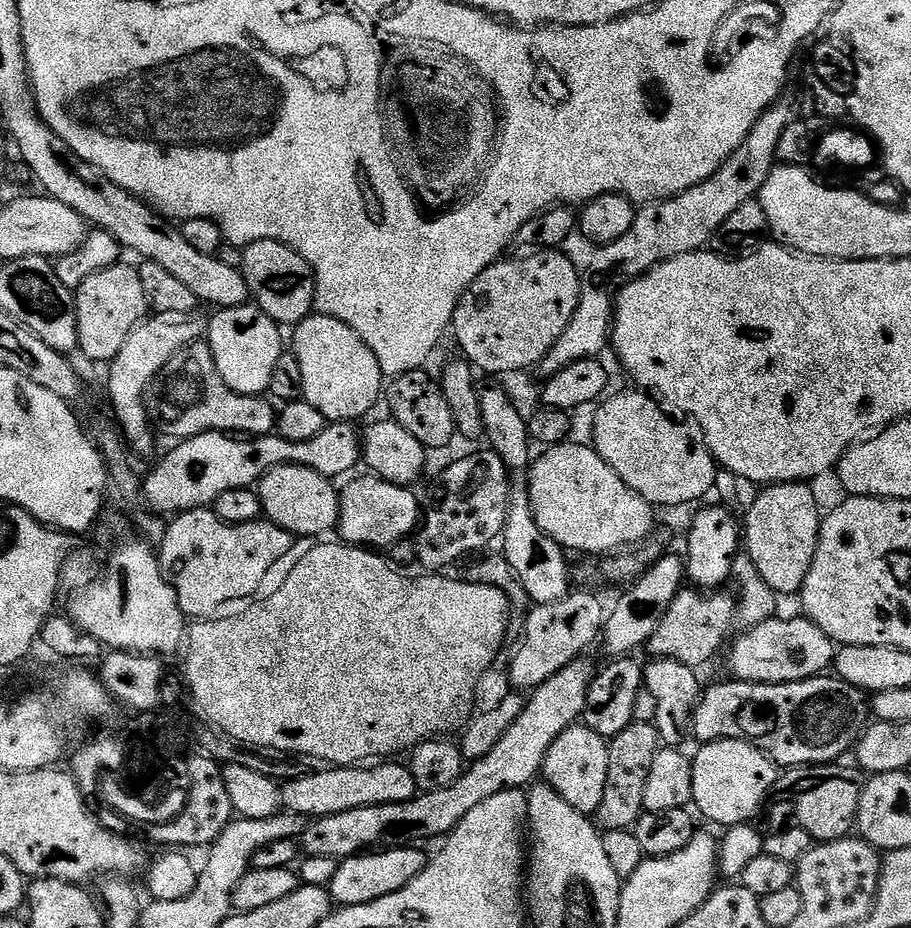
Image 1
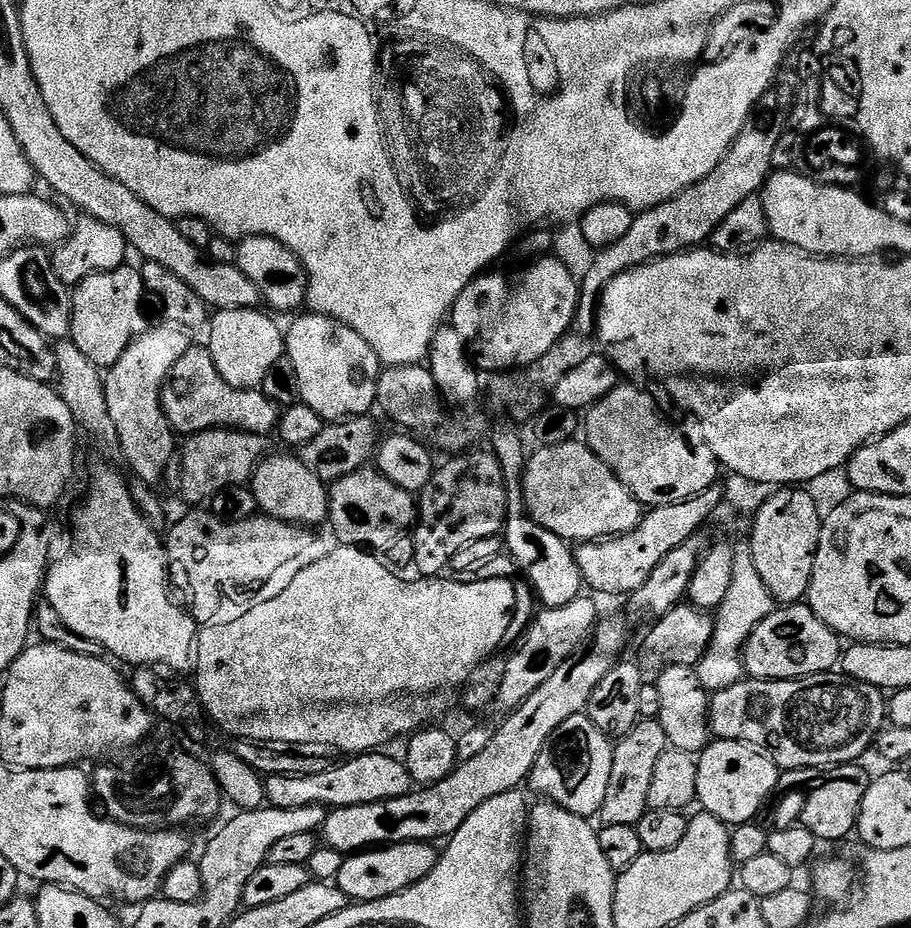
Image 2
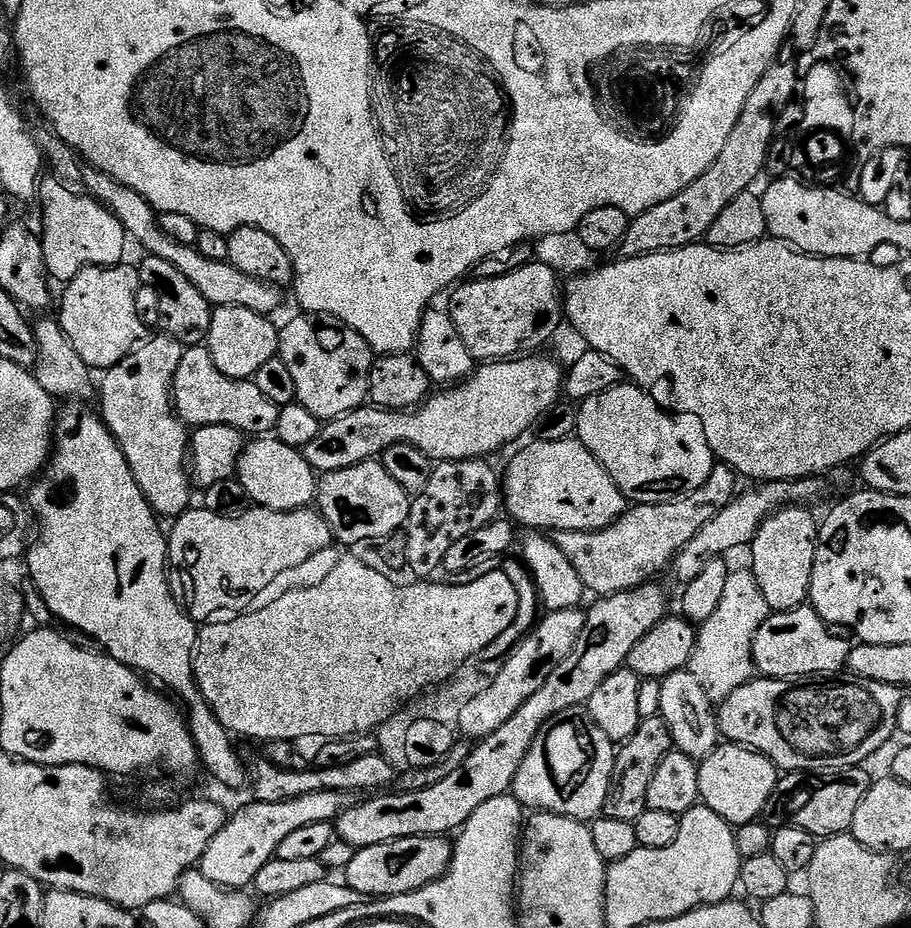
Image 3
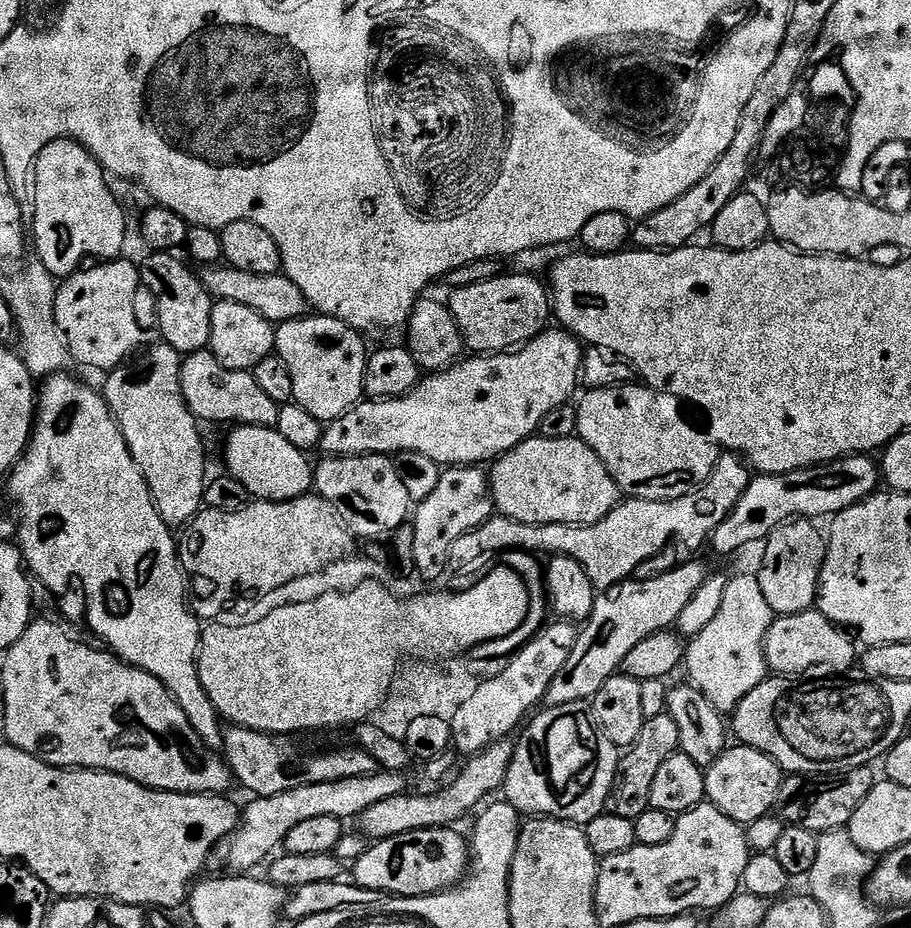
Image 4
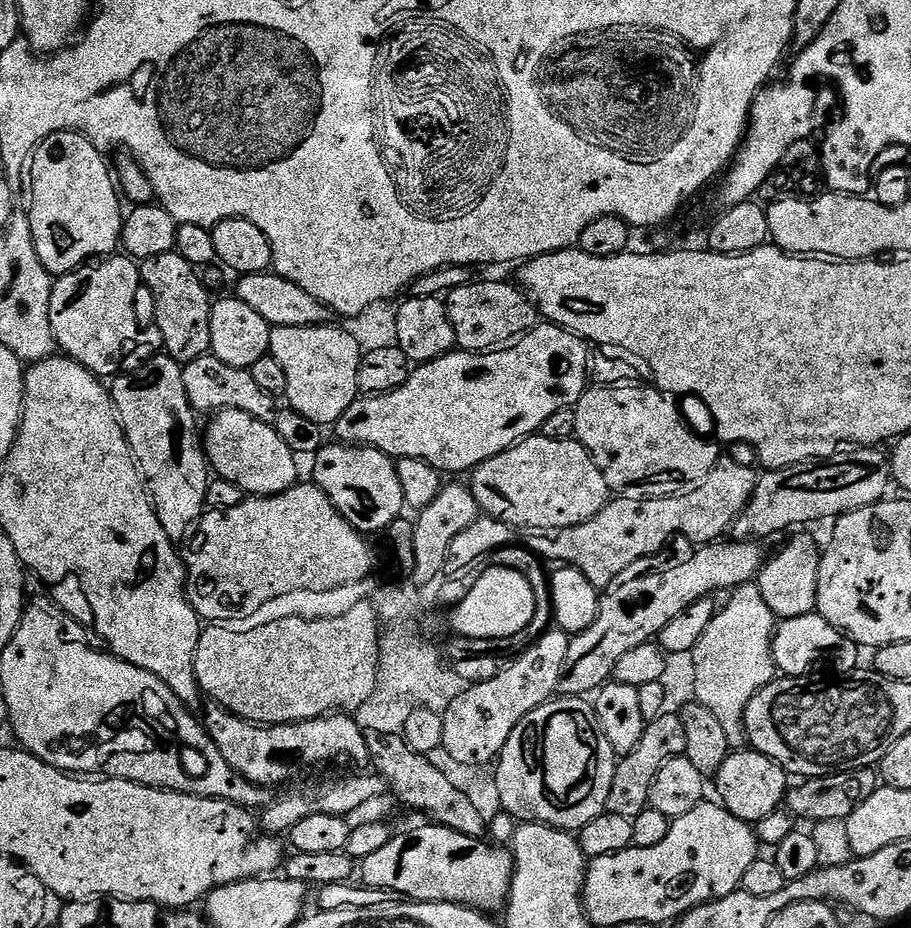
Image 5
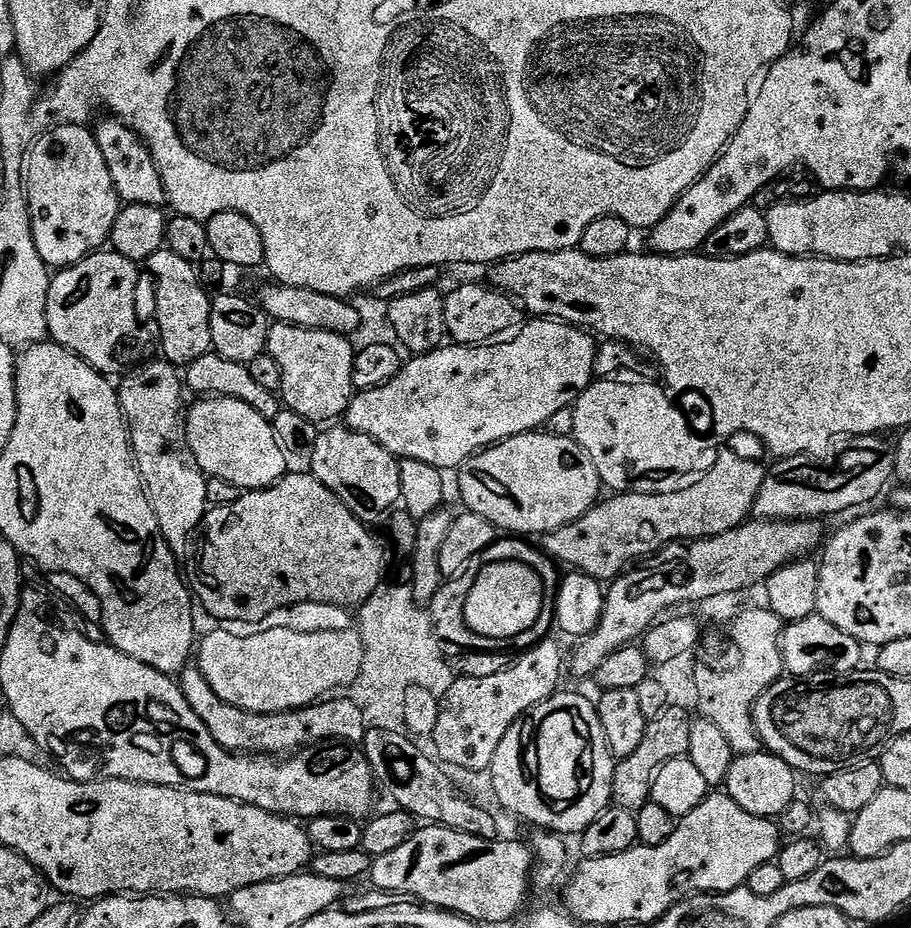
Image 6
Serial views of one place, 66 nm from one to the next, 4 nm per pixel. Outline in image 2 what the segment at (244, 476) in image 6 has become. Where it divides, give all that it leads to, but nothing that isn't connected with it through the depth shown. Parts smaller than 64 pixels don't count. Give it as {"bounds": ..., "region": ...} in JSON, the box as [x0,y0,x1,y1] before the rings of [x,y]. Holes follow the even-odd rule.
{"bounds":[250,454,329,526],"region":[[[269,454],[264,457],[252,473],[250,487],[256,507],[263,515],[271,516],[274,520],[281,520],[287,524],[309,526],[308,524],[324,524],[328,518],[328,490],[329,485],[301,462],[299,455],[275,456]]]}

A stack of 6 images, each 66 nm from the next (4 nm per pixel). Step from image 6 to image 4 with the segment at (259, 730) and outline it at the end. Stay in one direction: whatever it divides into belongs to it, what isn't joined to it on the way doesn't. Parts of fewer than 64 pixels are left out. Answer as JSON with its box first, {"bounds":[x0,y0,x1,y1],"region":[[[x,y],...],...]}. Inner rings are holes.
{"bounds":[222,726,378,797],"region":[[[228,726],[224,728],[222,759],[232,771],[235,783],[241,784],[246,791],[252,792],[248,794],[253,797],[286,794],[286,790],[294,790],[298,786],[310,786],[318,782],[338,782],[342,778],[362,778],[363,776],[371,776],[373,772],[377,771],[378,763],[375,758],[356,746],[350,747],[349,752],[328,752],[325,756],[307,756],[292,740],[295,739],[284,734],[255,732],[249,728]]]}

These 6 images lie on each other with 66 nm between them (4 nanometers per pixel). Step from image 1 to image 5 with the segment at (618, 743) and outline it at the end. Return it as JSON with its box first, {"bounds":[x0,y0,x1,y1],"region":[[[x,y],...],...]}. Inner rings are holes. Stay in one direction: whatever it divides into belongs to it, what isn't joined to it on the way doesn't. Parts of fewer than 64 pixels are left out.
{"bounds":[606,710,686,820],"region":[[[672,710],[665,711],[664,715],[647,721],[644,726],[642,738],[638,746],[630,750],[630,754],[619,757],[614,770],[614,782],[610,782],[610,798],[606,811],[610,814],[619,814],[621,818],[632,820],[642,810],[648,807],[650,786],[670,758],[684,755],[686,750],[686,726],[682,726],[679,715]]]}

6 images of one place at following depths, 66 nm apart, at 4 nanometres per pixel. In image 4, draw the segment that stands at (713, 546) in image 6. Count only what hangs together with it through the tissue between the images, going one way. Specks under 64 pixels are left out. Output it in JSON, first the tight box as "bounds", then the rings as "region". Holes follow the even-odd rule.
{"bounds":[543,564,709,708],"region":[[[680,564],[649,580],[633,578],[601,591],[592,613],[579,629],[574,650],[570,650],[570,658],[566,658],[566,666],[562,666],[554,682],[550,682],[543,703],[553,708],[591,701],[592,696],[602,690],[602,682],[623,669],[626,654],[630,654],[638,642],[646,642],[646,638],[675,625],[678,614],[686,610],[686,602],[696,596],[698,586],[702,586],[709,575],[709,569],[704,569],[700,564]]]}

